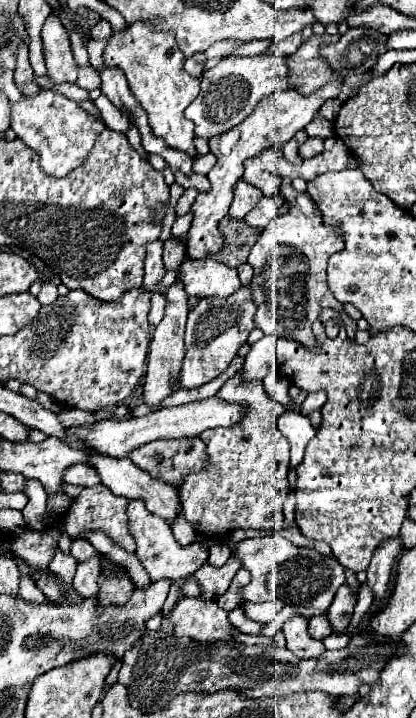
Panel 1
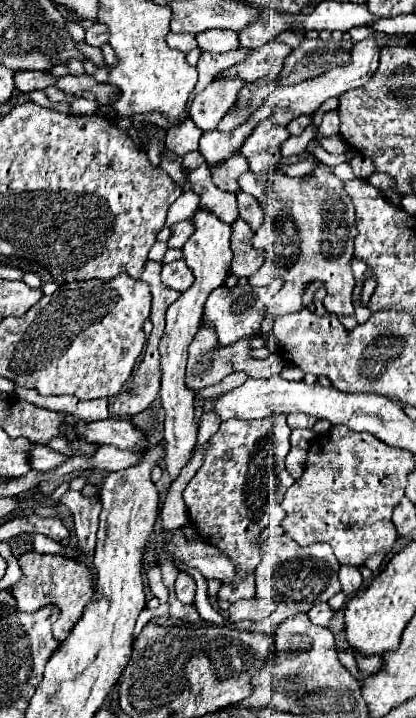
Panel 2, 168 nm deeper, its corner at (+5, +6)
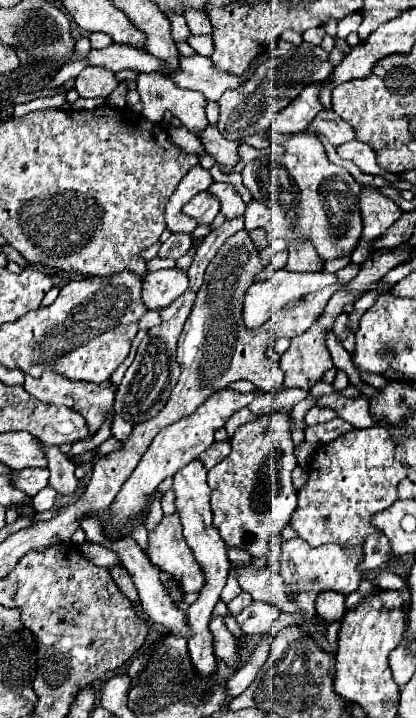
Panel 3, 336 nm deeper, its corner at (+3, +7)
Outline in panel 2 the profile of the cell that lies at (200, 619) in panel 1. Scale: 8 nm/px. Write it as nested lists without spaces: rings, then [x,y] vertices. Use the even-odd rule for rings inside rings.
[[[179,572],[177,582],[175,582],[175,592],[177,592],[179,602],[193,604],[193,600],[195,600],[195,580],[189,574]]]

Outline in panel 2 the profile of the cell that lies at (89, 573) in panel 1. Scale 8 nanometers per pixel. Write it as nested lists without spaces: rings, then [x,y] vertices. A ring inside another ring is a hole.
[[[67,490],[61,496],[61,504],[65,504],[75,520],[75,540],[77,548],[85,558],[91,558],[95,552],[95,534],[97,534],[97,524],[99,524],[99,512],[101,512],[101,502],[87,502],[83,494]]]

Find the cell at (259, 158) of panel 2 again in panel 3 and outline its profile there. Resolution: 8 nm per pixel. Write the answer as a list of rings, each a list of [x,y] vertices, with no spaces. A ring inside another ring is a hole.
[[[319,83],[315,85],[307,85],[297,99],[293,99],[275,119],[273,127],[279,133],[299,133],[305,131],[309,127],[309,123],[315,119],[315,115],[323,109],[321,101],[319,101]]]

